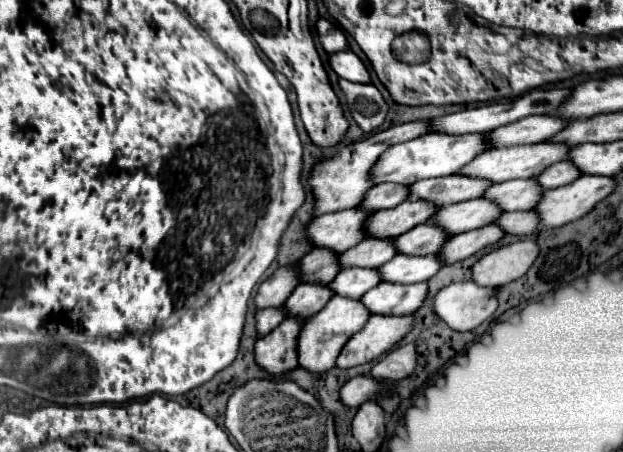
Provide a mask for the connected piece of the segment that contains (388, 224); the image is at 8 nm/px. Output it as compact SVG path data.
M405 200L397 208L375 212L367 220L367 232L375 238L401 236L417 224L429 222L437 210L437 204L429 204L429 200Z

